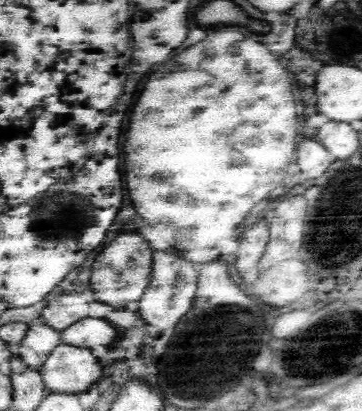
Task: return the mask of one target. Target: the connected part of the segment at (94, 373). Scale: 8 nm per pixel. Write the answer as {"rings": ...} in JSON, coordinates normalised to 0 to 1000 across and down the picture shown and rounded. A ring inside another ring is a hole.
{"rings":[[[163,837],[113,891],[124,949],[141,959],[224,959],[279,925],[285,891],[251,847]]]}

